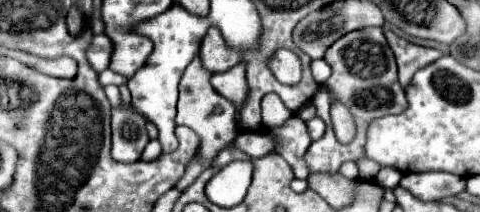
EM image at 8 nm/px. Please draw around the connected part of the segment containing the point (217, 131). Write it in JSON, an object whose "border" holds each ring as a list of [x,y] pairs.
{"border":[[[199,55],[187,65],[183,77],[179,83],[179,98],[177,102],[177,114],[175,122],[177,125],[185,125],[191,127],[199,137],[201,137],[201,149],[197,151],[197,157],[193,157],[193,161],[189,162],[185,174],[179,180],[175,187],[179,187],[181,191],[185,187],[189,187],[211,163],[213,159],[219,155],[221,149],[225,149],[235,137],[237,137],[237,123],[235,123],[235,105],[225,99],[223,95],[219,95],[213,87],[211,87],[211,73],[201,65]]]}

